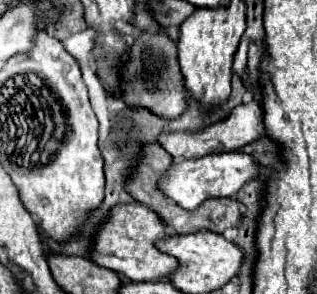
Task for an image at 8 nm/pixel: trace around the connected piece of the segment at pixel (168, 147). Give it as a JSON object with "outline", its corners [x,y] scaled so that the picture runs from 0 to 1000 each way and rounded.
{"outline":[[[804,330],[792,350],[767,350],[767,357],[741,364],[729,378],[729,391],[697,418],[678,418],[678,425],[628,446],[628,452],[596,452],[596,446],[590,452],[571,452],[571,446],[514,452],[514,459],[502,459],[502,486],[546,534],[571,527],[584,541],[603,541],[603,534],[640,534],[659,520],[741,514],[741,507],[760,507],[767,493],[779,493],[792,480],[836,473],[836,466],[842,466],[842,452],[836,452],[836,425],[830,425],[830,357],[823,357],[823,337]]]}

